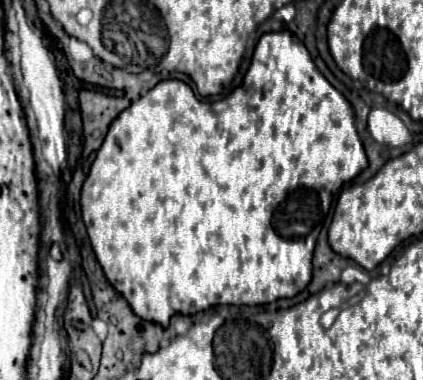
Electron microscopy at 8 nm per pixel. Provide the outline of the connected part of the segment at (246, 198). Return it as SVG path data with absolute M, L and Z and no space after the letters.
M290 32L264 34L254 50L250 68L246 72L246 88L236 88L230 96L216 102L200 102L192 88L182 80L164 80L154 86L146 96L128 106L110 126L102 148L90 168L82 186L82 220L86 224L96 259L108 282L124 296L132 312L142 320L168 326L174 314L196 314L218 304L234 306L258 306L270 304L278 298L294 298L312 279L312 252L322 228L324 214L332 206L332 198L344 184L352 182L362 170L368 168L364 146L358 138L354 123L354 110L350 102L318 72L304 44Z

